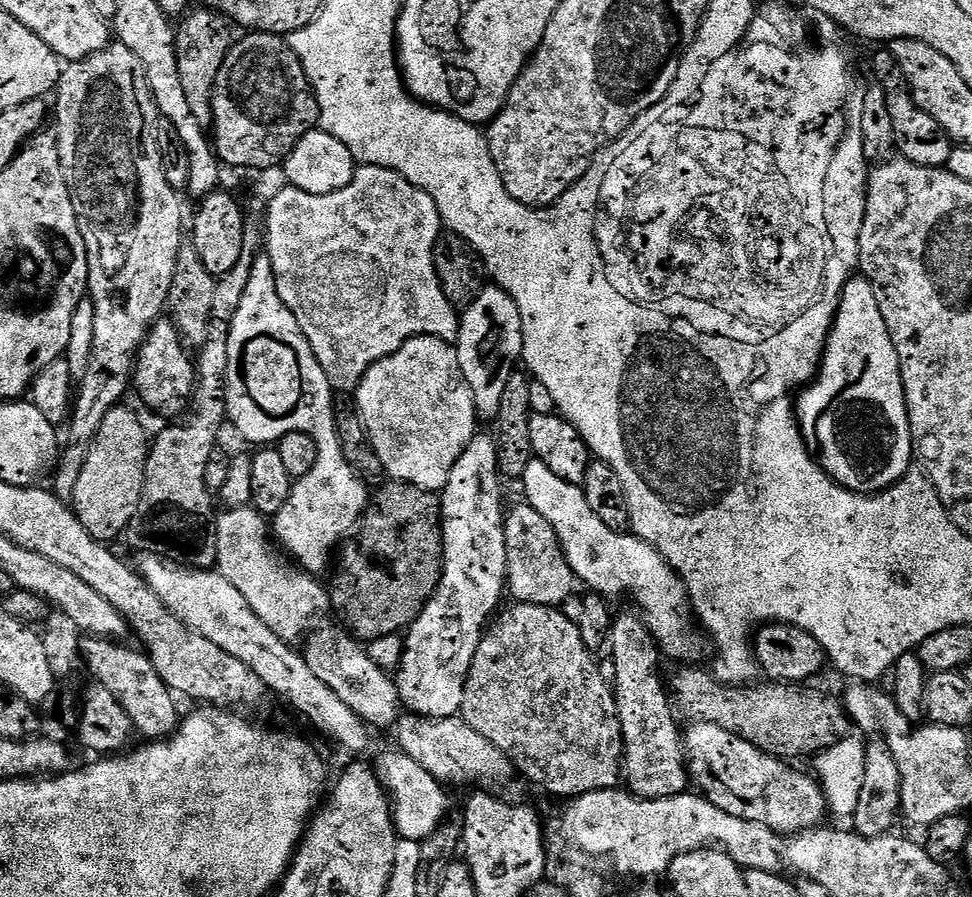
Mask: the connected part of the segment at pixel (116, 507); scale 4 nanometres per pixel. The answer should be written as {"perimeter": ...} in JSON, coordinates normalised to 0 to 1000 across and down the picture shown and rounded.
{"perimeter":[[[128,454],[115,455],[103,468],[103,478],[93,497],[92,508],[80,532],[72,561],[84,586],[88,586],[91,594],[104,604],[115,604],[118,598],[123,598],[127,593],[129,596],[133,592],[148,545],[154,482],[152,486],[147,470]]]}

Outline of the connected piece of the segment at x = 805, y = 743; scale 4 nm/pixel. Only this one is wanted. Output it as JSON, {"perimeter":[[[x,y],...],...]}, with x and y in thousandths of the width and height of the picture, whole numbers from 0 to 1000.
{"perimeter":[[[720,742],[697,744],[700,746],[685,758],[694,793],[703,802],[705,798],[705,804],[738,807],[743,814],[751,814],[751,818],[759,818],[759,823],[780,832],[780,836],[803,845],[835,845],[878,819],[877,800],[867,784],[852,771],[835,767],[840,765],[778,760],[754,769],[735,756],[731,748],[723,749],[716,744]]]}

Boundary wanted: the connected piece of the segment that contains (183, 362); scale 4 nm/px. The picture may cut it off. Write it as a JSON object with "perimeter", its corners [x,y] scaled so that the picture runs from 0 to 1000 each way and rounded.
{"perimeter":[[[176,356],[162,357],[153,368],[138,402],[138,433],[144,436],[145,444],[154,454],[166,455],[169,459],[177,459],[180,455],[190,454],[190,443],[194,440],[195,434],[204,424],[199,398],[195,399],[192,396],[197,397],[191,391],[189,382],[186,381],[185,372]]]}

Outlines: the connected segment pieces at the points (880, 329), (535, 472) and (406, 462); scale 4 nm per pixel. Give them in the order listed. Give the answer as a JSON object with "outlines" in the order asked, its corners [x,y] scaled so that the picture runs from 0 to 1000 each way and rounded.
{"outlines":[[[[887,305],[878,307],[868,318],[844,414],[824,437],[817,450],[824,478],[831,488],[840,482],[842,512],[868,544],[908,548],[934,530],[940,501],[924,390],[903,346],[899,319]]],[[[549,511],[545,520],[541,520],[538,540],[538,556],[570,586],[594,648],[601,650],[602,647],[610,661],[622,667],[650,664],[657,686],[662,687],[671,710],[686,735],[688,731],[691,736],[700,736],[695,738],[719,737],[716,735],[720,731],[720,713],[715,709],[717,697],[710,681],[708,653],[691,633],[686,621],[674,608],[666,606],[657,598],[634,593],[623,586],[623,582],[619,582],[619,577],[607,569],[607,560],[603,560],[600,543],[574,533],[574,528],[570,528],[570,524],[556,513]]],[[[427,375],[405,395],[383,406],[366,431],[364,445],[381,493],[389,511],[393,511],[396,527],[404,536],[425,540],[440,548],[452,550],[457,545],[467,515],[471,515],[475,502],[479,502],[492,480],[488,439],[471,408],[469,389],[451,375]]]]}

